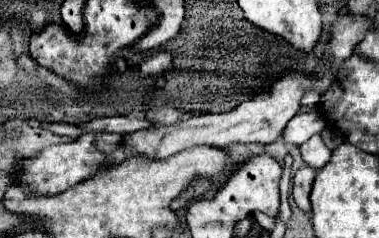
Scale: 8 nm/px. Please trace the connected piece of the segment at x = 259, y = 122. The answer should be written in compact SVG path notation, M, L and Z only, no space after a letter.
M285 74L277 82L273 82L265 92L255 96L253 100L241 102L241 106L221 112L221 114L211 114L211 112L193 112L193 116L187 116L185 120L171 124L171 126L161 126L161 128L147 128L147 130L137 130L133 134L123 134L125 148L129 148L131 154L135 156L145 156L151 160L161 160L167 156L173 156L185 148L193 146L229 146L233 142L259 142L259 144L271 144L287 126L287 122L299 112L301 108L301 96L305 86L313 84L313 80L305 74Z

